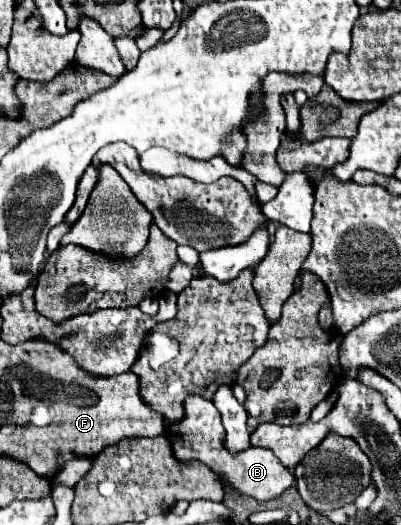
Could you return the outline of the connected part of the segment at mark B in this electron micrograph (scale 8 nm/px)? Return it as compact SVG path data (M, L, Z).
M190 394L184 402L184 412L186 414L184 414L182 422L166 428L166 434L170 436L170 442L174 448L174 456L178 460L206 462L218 474L218 478L226 480L234 490L248 494L248 496L256 498L258 502L278 498L284 490L288 490L294 484L294 474L286 466L282 466L282 462L278 462L278 458L274 456L272 450L252 446L244 452L230 456L226 452L226 448L220 444L224 430L222 430L218 408L210 400L204 400L202 396Z

